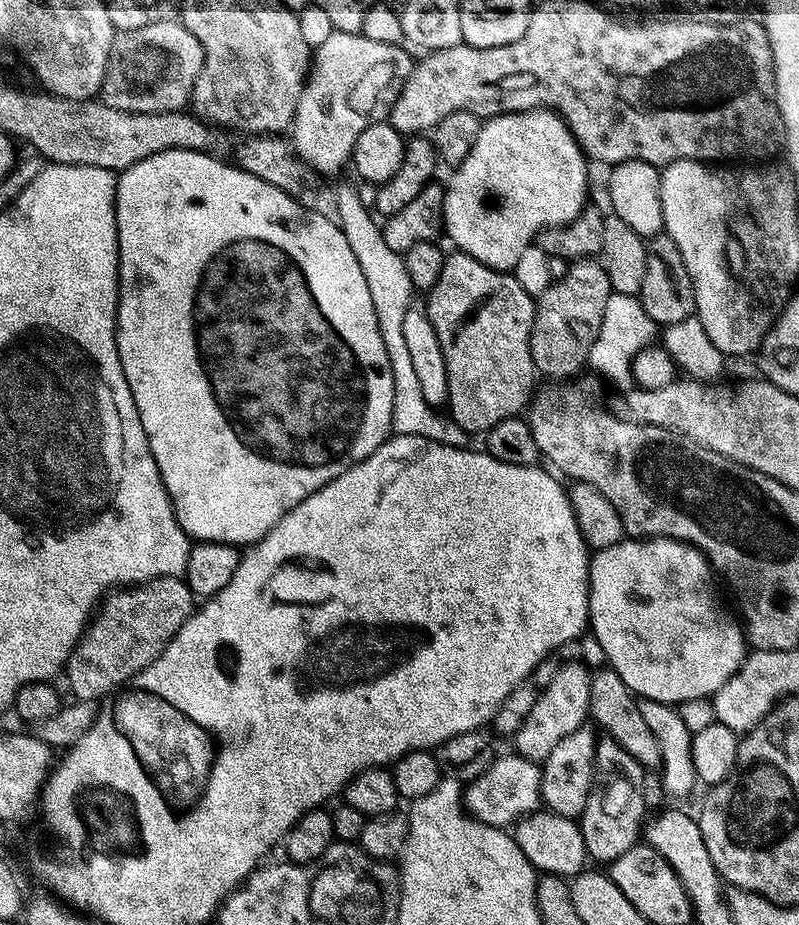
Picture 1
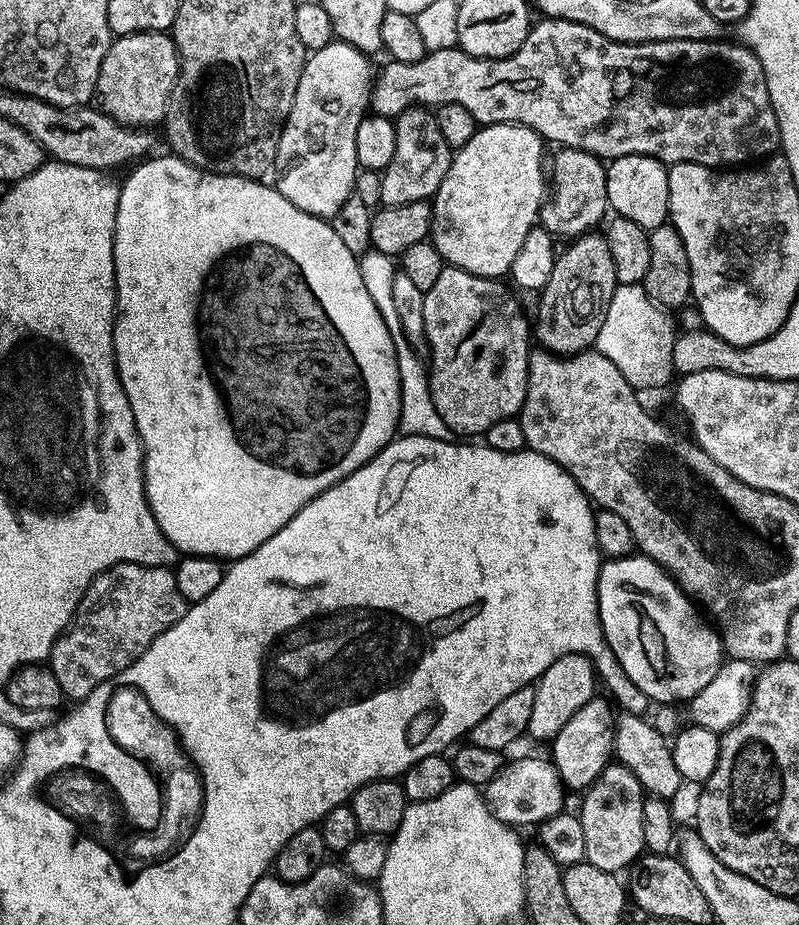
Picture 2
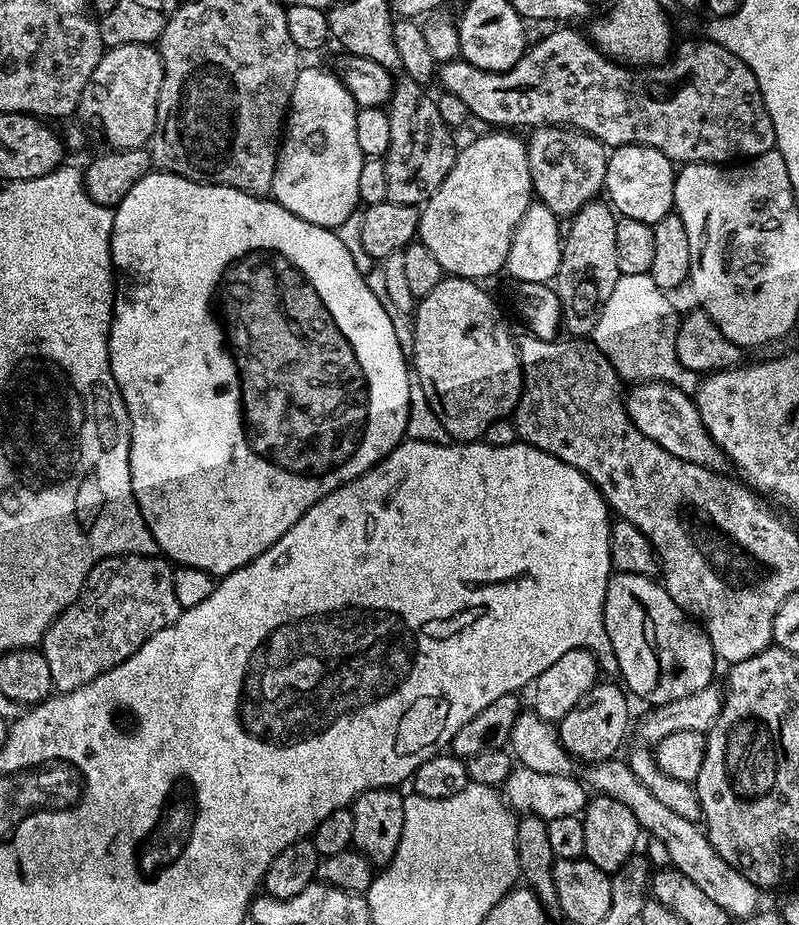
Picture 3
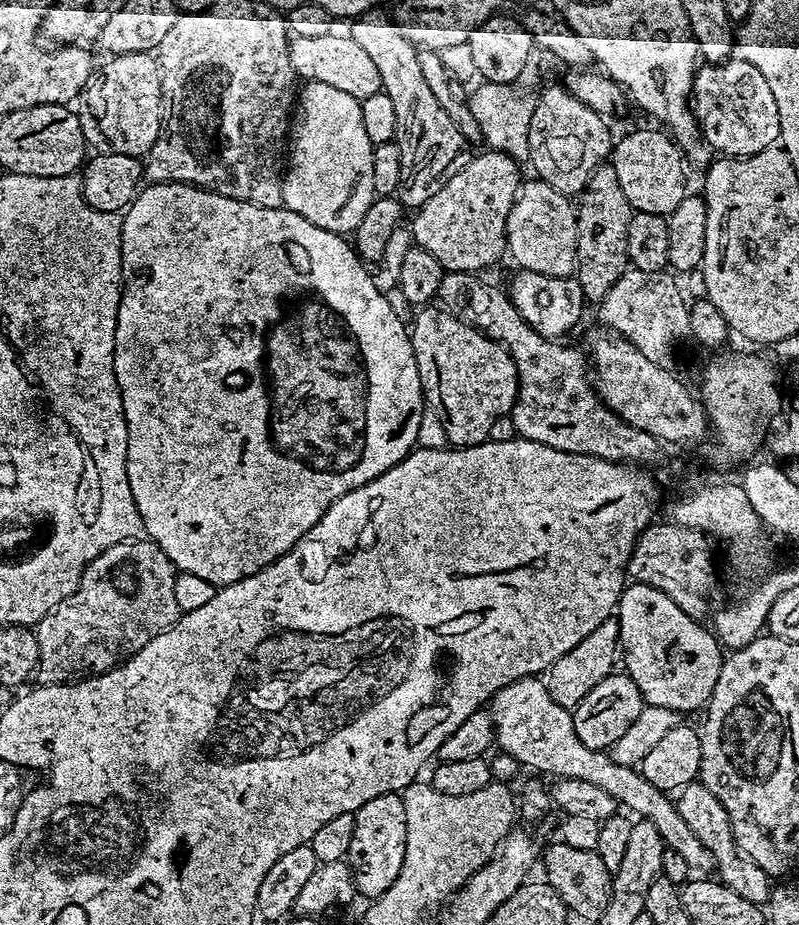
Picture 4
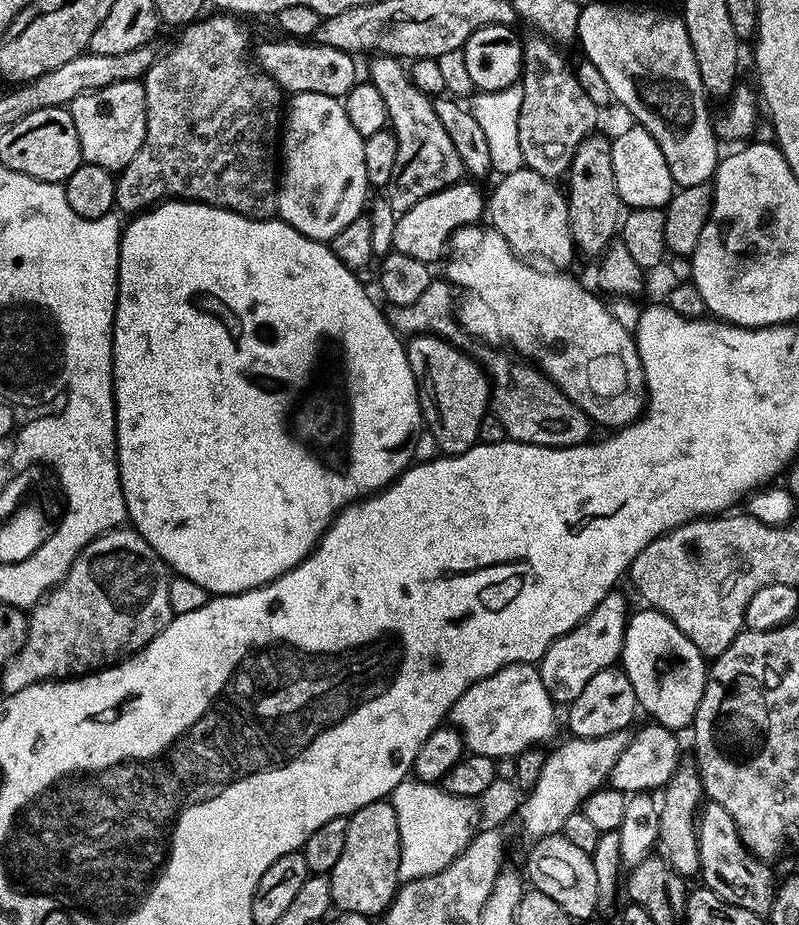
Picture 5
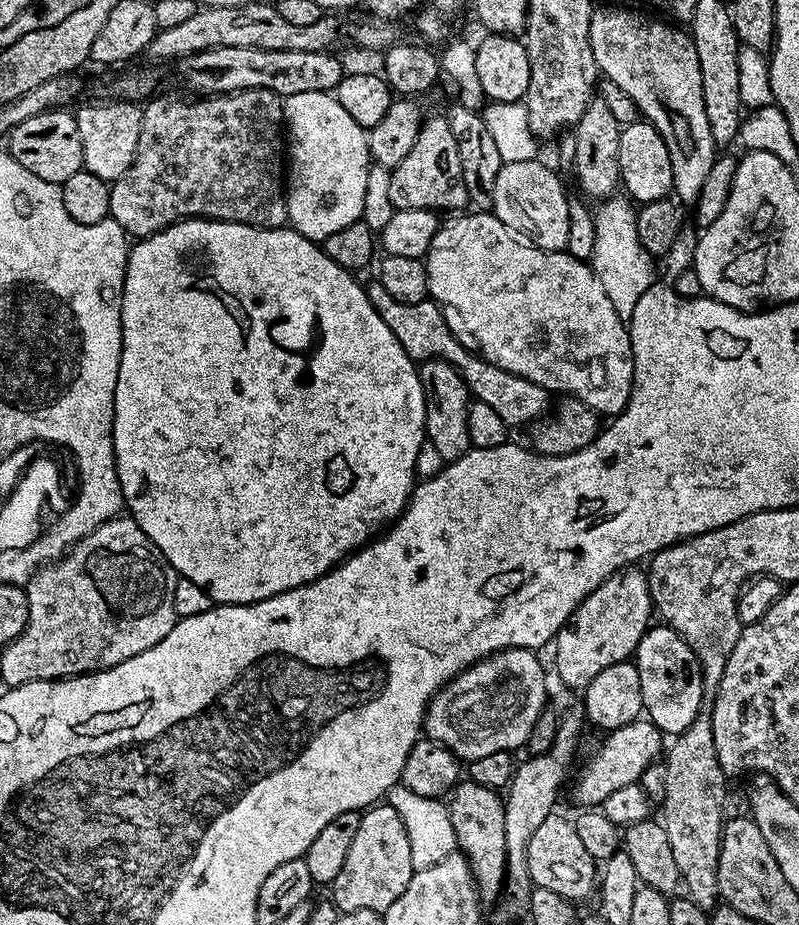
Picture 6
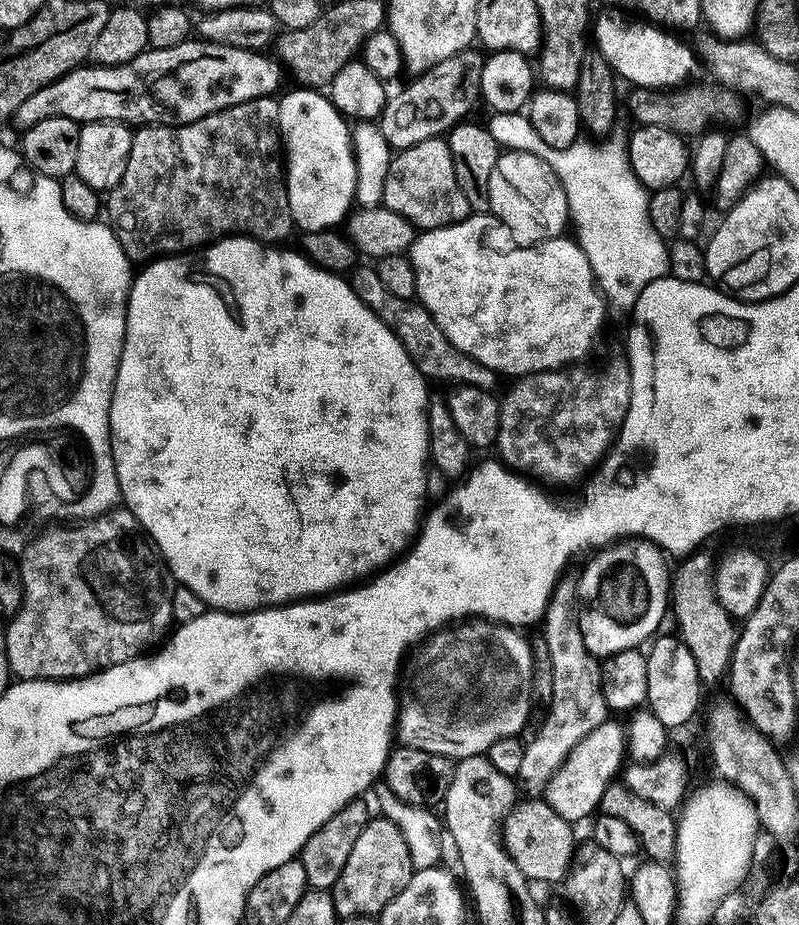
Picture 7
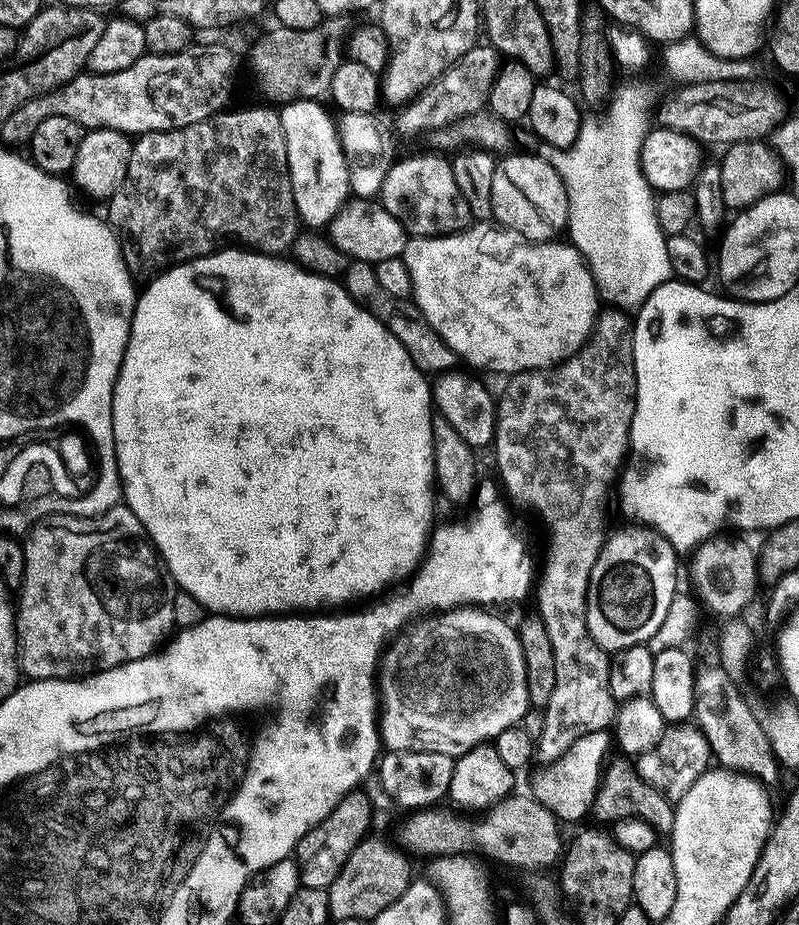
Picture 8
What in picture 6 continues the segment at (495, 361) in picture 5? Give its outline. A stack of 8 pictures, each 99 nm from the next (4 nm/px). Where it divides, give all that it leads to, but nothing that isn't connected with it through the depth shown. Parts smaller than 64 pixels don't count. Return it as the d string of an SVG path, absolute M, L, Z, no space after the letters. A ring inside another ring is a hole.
M372 282L372 285L369 283L366 291L378 318L382 318L386 326L390 326L390 334L398 338L402 350L406 350L406 354L413 362L445 360L447 364L454 366L459 370L469 393L475 399L486 402L486 406L492 407L502 418L502 422L510 426L516 426L516 424L528 426L539 421L547 413L544 411L547 410L548 400L550 400L548 391L526 378L495 368L493 364L486 362L466 346L462 346L462 342L454 338L446 322L444 309L435 300L429 298L422 302L403 304L390 298L386 286L382 286L379 282Z

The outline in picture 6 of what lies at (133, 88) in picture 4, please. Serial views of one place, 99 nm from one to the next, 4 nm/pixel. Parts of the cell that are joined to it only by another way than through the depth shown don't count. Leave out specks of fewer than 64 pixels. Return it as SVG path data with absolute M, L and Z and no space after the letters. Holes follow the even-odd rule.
M113 99L112 104L88 104L75 109L78 134L82 138L83 169L107 182L114 182L130 170L138 150L138 138L142 130L144 109L130 100Z

